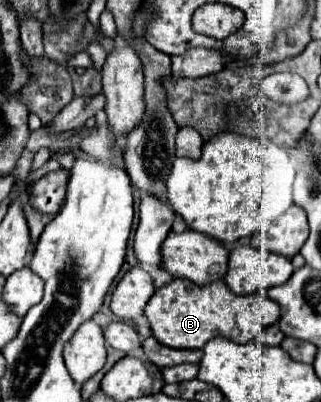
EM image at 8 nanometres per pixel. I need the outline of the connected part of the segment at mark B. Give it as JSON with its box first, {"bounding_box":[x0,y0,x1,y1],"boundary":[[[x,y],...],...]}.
{"bounding_box":[145,279,279,349],"boundary":[[[173,279],[171,283],[155,289],[153,297],[145,305],[145,315],[157,341],[167,343],[173,349],[203,349],[209,339],[219,335],[233,339],[235,343],[255,339],[263,327],[279,321],[279,305],[263,293],[235,295],[223,279],[203,287],[183,287],[183,279]]]}

